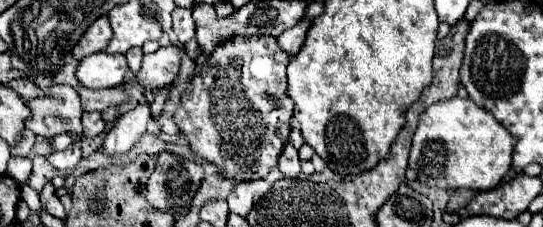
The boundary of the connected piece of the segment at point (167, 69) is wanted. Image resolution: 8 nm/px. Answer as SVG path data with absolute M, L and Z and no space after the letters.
M167 46L159 48L153 54L145 54L141 70L135 74L135 78L145 90L161 90L173 82L173 76L177 72L179 72L179 48Z

